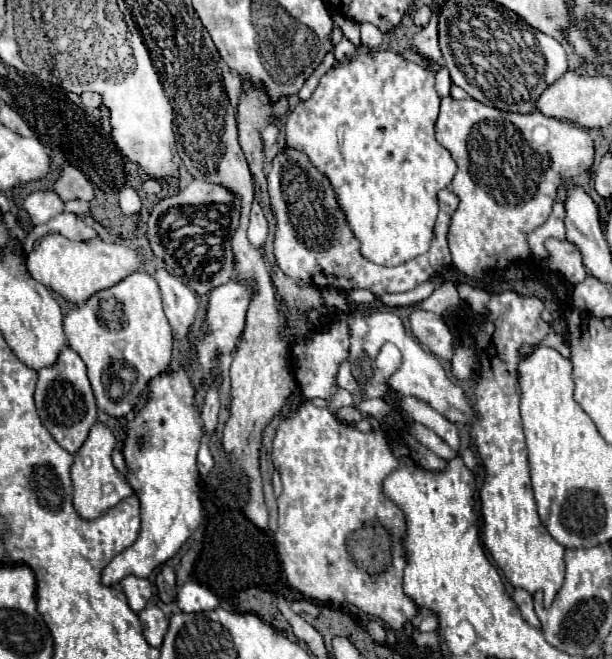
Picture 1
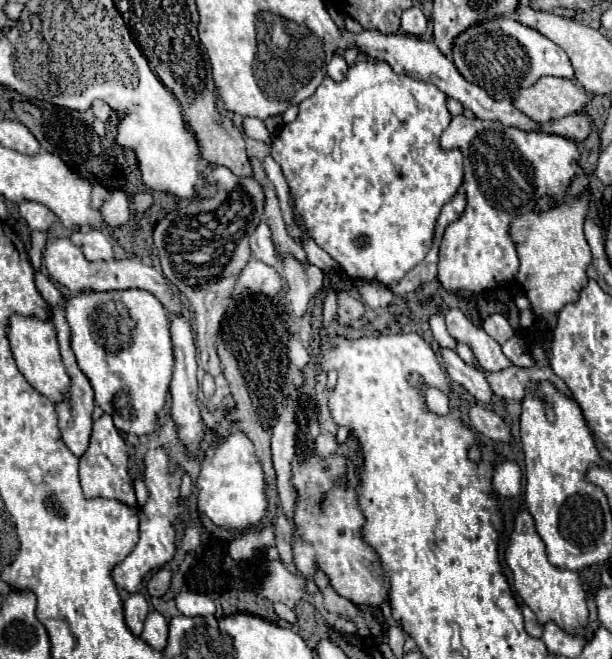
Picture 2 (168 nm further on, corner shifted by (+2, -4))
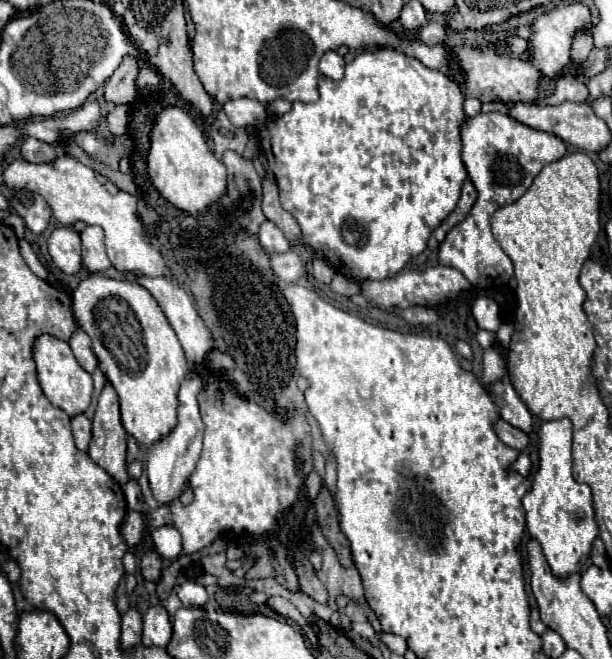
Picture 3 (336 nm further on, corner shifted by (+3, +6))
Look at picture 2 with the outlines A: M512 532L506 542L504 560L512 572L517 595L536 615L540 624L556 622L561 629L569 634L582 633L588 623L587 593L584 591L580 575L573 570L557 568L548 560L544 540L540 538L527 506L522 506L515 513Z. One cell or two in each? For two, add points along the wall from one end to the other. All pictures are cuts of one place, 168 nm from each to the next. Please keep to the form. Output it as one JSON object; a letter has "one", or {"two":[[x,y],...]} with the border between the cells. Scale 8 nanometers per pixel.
{"A":"one"}

